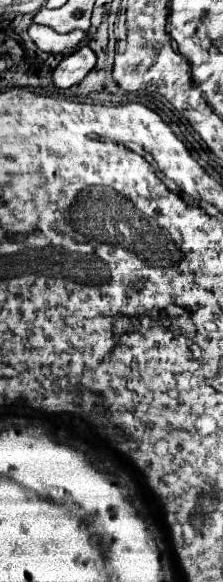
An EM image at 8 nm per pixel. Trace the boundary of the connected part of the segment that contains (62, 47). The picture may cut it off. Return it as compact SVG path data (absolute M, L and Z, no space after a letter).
M31 23L27 33L33 39L33 43L45 53L71 53L79 45L79 41L83 41L85 37L85 33L81 31L59 35L51 27L43 27L37 23Z

